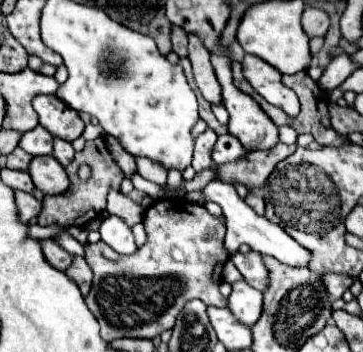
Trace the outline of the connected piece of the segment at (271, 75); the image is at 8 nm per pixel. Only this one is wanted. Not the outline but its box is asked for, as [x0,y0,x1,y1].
[243,55,299,115]

